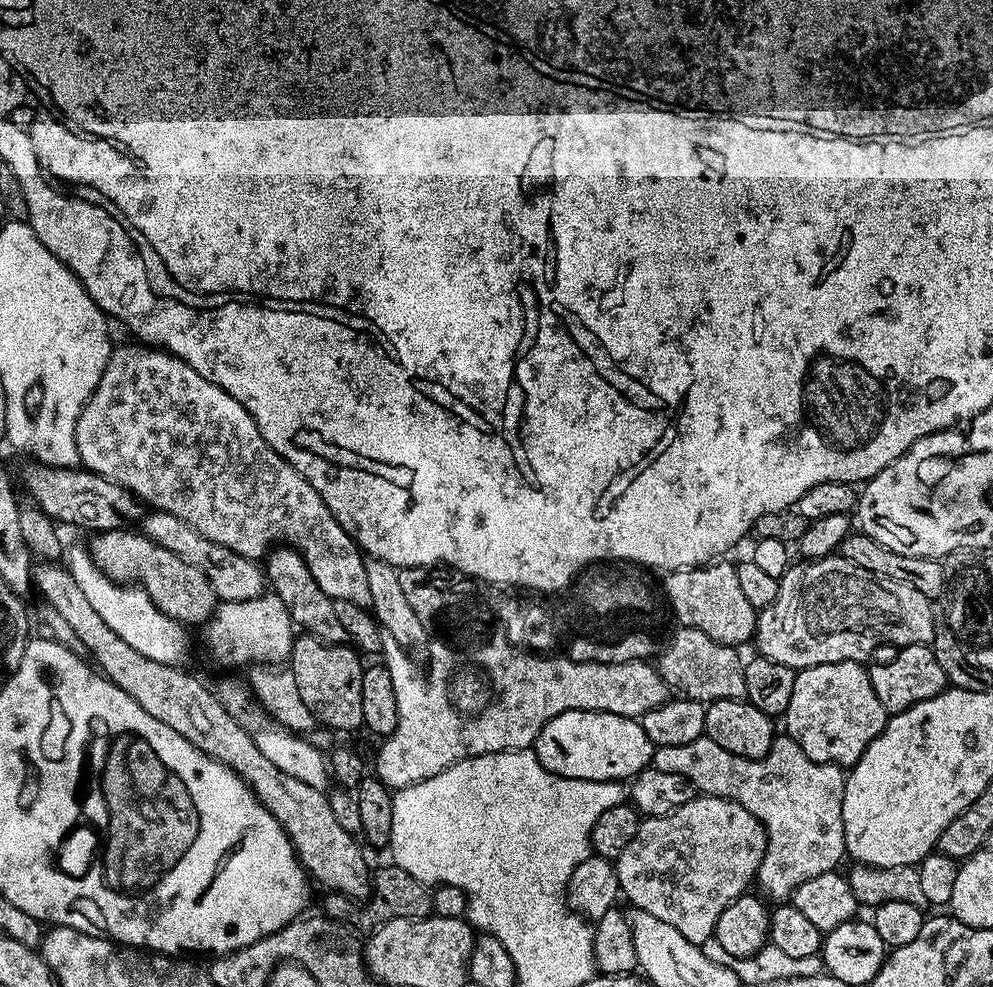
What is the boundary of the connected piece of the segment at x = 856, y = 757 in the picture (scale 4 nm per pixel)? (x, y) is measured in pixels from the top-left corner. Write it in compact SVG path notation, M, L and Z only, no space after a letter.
M843 660L833 664L819 664L813 668L799 669L794 678L794 694L790 694L790 706L784 711L782 723L786 727L786 735L810 758L815 764L837 764L839 768L851 769L857 764L870 742L882 734L888 725L889 713L878 700L874 686L868 677L868 668L863 663L854 660Z

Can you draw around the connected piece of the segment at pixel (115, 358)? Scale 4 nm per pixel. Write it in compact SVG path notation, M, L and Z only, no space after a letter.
M113 347L98 386L78 414L76 445L80 464L110 482L118 482L149 509L182 518L186 526L194 526L198 534L226 546L226 550L234 550L234 554L242 554L242 558L260 562L271 549L291 546L310 566L314 582L331 600L353 600L359 608L368 608L370 586L366 586L365 557L330 514L318 490L268 445L254 418L229 392L202 378L198 370L167 351L144 351L148 352Z

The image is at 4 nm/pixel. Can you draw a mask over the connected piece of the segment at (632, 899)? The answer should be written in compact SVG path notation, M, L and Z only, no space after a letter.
M697 795L690 802L686 802L686 806L674 810L669 816L653 816L641 823L638 834L634 834L630 846L626 846L618 859L614 861L621 893L626 897L626 900L628 896L629 905L632 908L641 908L646 910L646 914L654 914L654 918L659 918L661 922L674 926L674 930L678 930L678 934L682 934L682 938L703 946L707 940L715 937L718 918L722 918L722 910L726 910L726 906L730 906L730 902L734 902L738 897L745 895L749 891L748 883L753 883L756 880L756 872L759 870L764 857L767 841L764 827L760 825L758 818L754 818L754 814L750 814L750 810L746 810L738 802L724 800L721 796Z

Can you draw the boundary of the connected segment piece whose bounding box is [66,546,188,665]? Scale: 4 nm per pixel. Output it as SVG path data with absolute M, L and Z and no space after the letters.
M84 546L67 549L66 567L68 573L74 578L74 582L78 582L82 594L86 594L90 606L94 606L94 610L98 610L102 622L106 622L110 626L110 630L114 630L114 634L118 634L118 638L122 638L122 642L126 642L126 646L134 646L134 650L138 650L138 654L142 654L146 658L154 658L154 662L175 665L181 663L184 647L188 644L187 638L184 637L185 625L162 614L162 610L158 610L158 606L154 606L154 602L144 593L143 588L118 585L93 562L92 555Z

